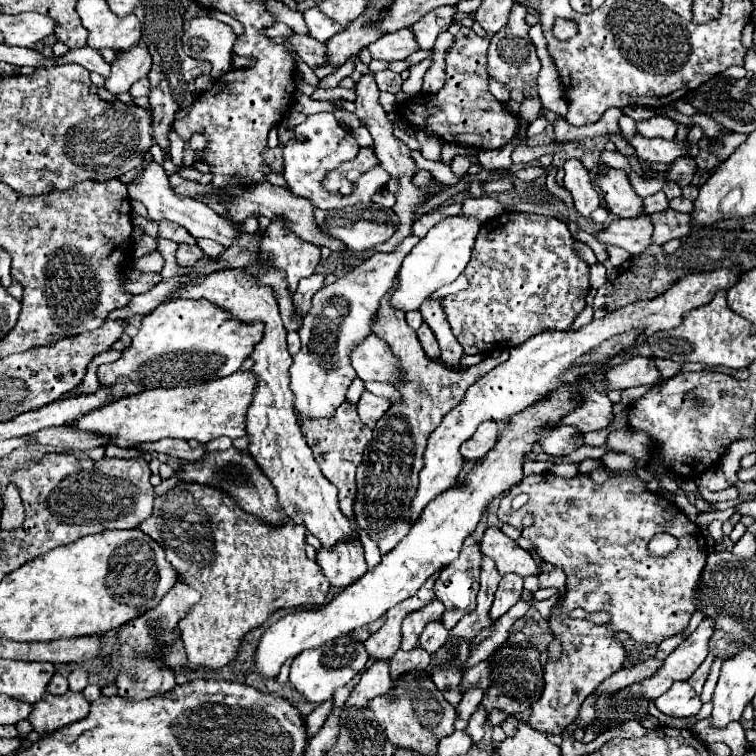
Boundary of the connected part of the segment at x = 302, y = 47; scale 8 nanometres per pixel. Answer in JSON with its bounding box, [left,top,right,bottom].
[287,33,325,67]

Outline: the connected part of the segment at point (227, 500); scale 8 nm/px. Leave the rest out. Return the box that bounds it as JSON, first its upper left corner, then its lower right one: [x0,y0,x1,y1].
[141,483,329,669]

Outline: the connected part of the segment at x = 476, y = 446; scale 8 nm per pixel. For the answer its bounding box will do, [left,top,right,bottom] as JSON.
[461,421,497,459]

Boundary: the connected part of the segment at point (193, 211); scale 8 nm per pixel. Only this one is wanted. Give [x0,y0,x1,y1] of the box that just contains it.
[127,161,239,247]

